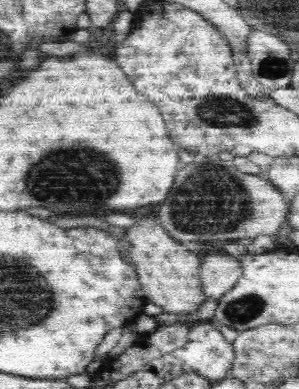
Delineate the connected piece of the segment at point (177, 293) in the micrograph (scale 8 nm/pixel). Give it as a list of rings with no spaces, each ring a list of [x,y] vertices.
[[[151,216],[135,218],[134,225],[125,230],[125,240],[129,242],[131,248],[127,250],[127,258],[135,266],[141,290],[145,297],[149,298],[149,302],[173,313],[192,312],[204,302],[199,282],[202,256],[188,245],[173,238],[159,220]]]

